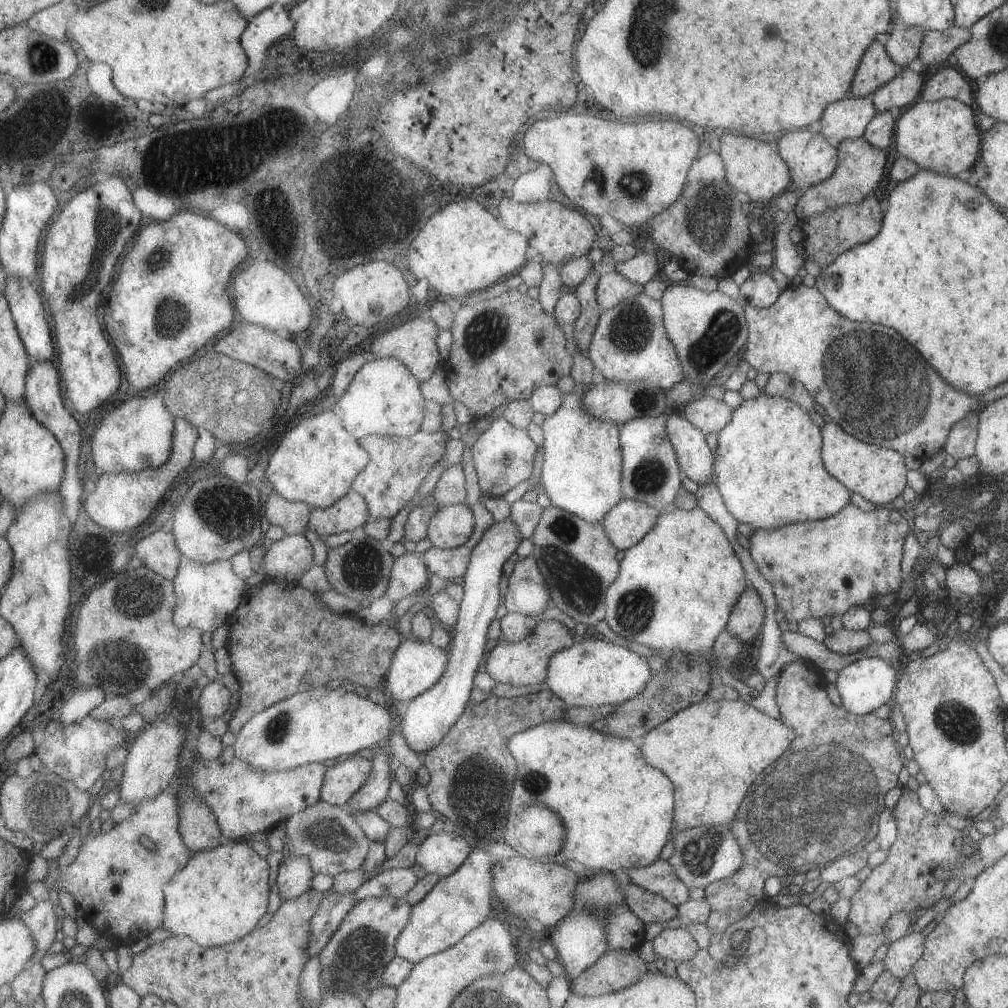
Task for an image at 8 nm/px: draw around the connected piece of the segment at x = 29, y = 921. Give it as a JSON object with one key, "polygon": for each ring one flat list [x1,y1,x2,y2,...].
{"polygon":[[39,901,33,909,22,914,24,922,33,930,37,940,37,952,30,960,30,965,42,963,42,958,49,954,50,948,56,944,58,936,58,912,54,904]]}

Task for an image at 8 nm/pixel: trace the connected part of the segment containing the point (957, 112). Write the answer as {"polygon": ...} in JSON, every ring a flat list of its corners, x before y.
{"polygon":[[956,99,922,100,909,106,899,116,895,139,900,156,915,162,919,168,950,177,972,171,981,154,981,131,976,126,972,107]]}

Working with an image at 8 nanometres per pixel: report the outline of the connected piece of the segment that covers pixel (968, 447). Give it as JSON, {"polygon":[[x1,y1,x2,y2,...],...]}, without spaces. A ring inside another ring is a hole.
{"polygon":[[971,410,950,429,943,449,948,456,962,459,974,456,978,438,979,412]]}

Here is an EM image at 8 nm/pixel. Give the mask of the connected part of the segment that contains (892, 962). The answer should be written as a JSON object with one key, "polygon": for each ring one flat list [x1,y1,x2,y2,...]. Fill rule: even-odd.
{"polygon":[[908,933,905,937,890,944,889,951,882,961,885,970,902,980,913,970,914,963,918,962,924,949,924,934]]}

